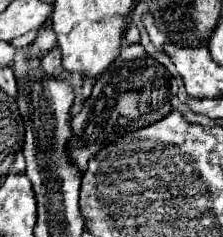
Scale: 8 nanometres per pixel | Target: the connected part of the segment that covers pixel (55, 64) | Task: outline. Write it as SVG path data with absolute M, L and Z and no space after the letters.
M51 49L51 53L43 55L41 57L41 69L45 71L45 75L53 77L55 71L61 67L61 61L59 61L59 49Z

